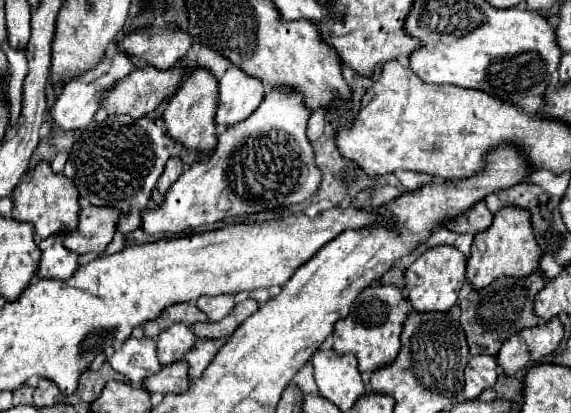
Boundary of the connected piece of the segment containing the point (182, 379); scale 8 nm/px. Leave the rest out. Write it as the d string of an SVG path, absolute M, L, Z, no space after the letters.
M187 361L171 363L157 375L151 375L151 377L147 377L147 381L143 381L143 387L149 393L163 393L163 395L183 393L189 389L189 385L191 385L191 379L189 379Z

